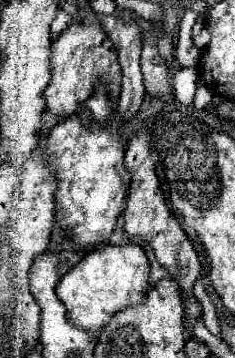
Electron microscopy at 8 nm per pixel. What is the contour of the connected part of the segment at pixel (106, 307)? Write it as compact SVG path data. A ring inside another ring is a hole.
M103 244L101 248L83 256L83 260L71 268L57 284L57 296L69 310L69 320L81 328L97 336L111 320L111 314L127 306L137 306L145 302L149 284L149 260L139 244Z

